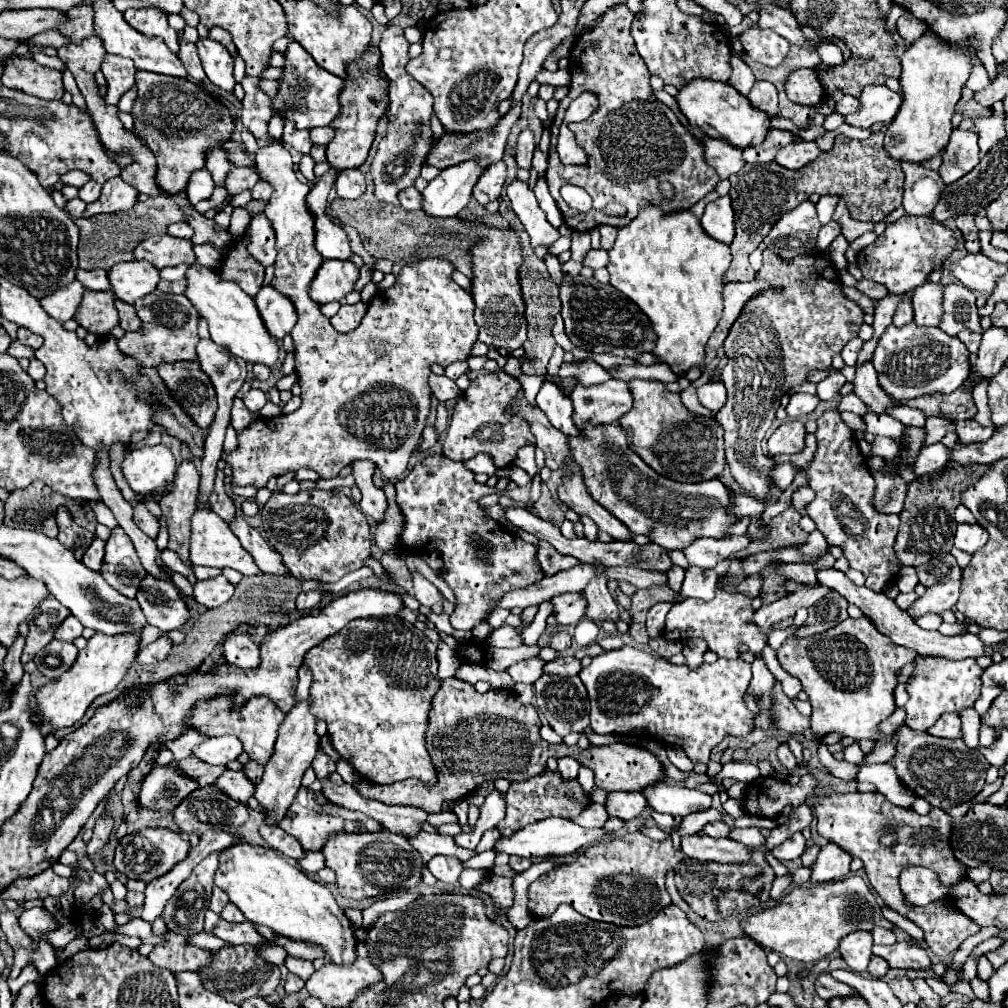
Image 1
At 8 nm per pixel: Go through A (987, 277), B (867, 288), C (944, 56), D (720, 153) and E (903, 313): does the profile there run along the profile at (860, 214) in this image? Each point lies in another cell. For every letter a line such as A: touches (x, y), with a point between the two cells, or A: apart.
A: apart
B: apart
C: touches (886, 150)
D: touches (738, 171)
E: apart

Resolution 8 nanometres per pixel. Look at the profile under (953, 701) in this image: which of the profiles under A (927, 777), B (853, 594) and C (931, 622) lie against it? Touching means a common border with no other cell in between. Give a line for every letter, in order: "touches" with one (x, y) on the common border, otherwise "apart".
A: touches (914, 729)
B: touches (946, 657)
C: apart

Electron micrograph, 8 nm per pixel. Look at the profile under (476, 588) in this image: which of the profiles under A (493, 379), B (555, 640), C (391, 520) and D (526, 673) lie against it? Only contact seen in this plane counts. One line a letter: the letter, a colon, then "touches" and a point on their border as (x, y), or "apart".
A: touches (452, 458)
B: apart
C: touches (398, 508)
D: apart

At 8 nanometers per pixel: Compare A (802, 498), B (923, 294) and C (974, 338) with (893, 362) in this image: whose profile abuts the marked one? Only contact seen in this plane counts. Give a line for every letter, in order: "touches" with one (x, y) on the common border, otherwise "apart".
A: apart
B: touches (924, 325)
C: touches (963, 344)

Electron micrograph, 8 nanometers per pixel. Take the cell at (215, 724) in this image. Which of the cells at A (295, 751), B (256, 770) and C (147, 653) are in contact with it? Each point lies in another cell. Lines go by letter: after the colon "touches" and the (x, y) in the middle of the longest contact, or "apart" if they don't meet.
A: touches (275, 740)
B: touches (257, 762)
C: apart

